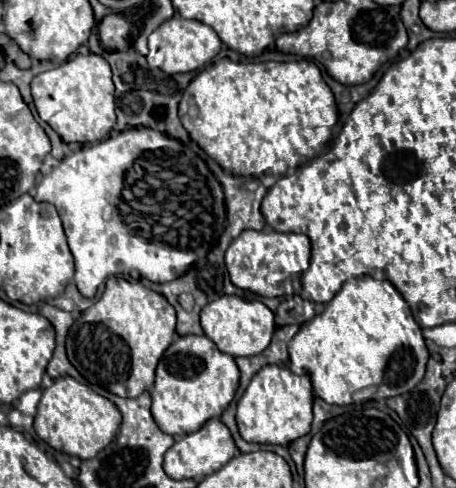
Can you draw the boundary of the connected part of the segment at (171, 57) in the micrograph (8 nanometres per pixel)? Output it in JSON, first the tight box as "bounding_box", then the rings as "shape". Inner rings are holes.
{"bounding_box":[146,16,222,74],"shape":[[[172,16],[148,36],[150,52],[146,60],[152,68],[160,68],[166,74],[180,74],[180,72],[192,72],[202,68],[220,52],[220,48],[222,48],[222,42],[210,26],[198,20],[184,20],[180,16]]]}

